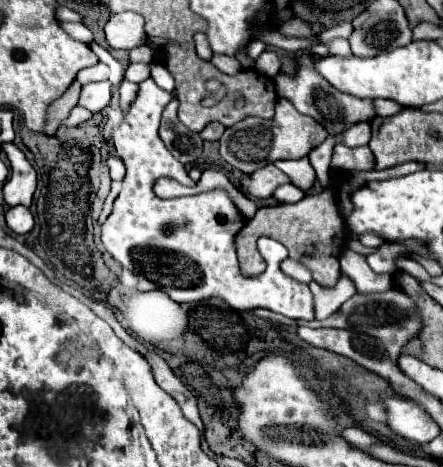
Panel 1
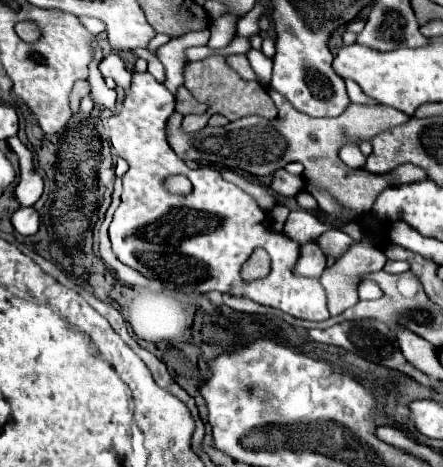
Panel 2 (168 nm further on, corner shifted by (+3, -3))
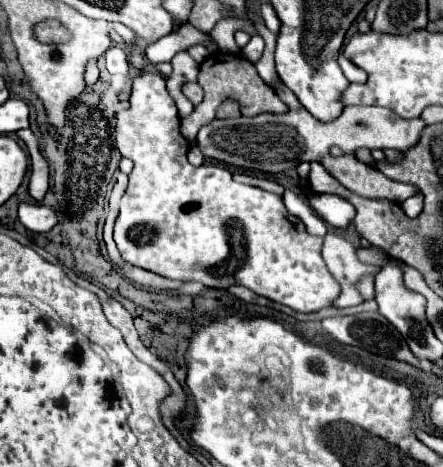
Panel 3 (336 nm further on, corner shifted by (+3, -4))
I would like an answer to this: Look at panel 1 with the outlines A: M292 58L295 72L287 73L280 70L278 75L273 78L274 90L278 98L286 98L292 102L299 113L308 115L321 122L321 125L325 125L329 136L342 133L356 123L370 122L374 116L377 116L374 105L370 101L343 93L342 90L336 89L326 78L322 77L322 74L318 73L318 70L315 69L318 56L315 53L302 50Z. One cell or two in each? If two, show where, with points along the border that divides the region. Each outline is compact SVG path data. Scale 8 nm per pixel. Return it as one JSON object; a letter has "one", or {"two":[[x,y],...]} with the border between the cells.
{"A":"one"}

